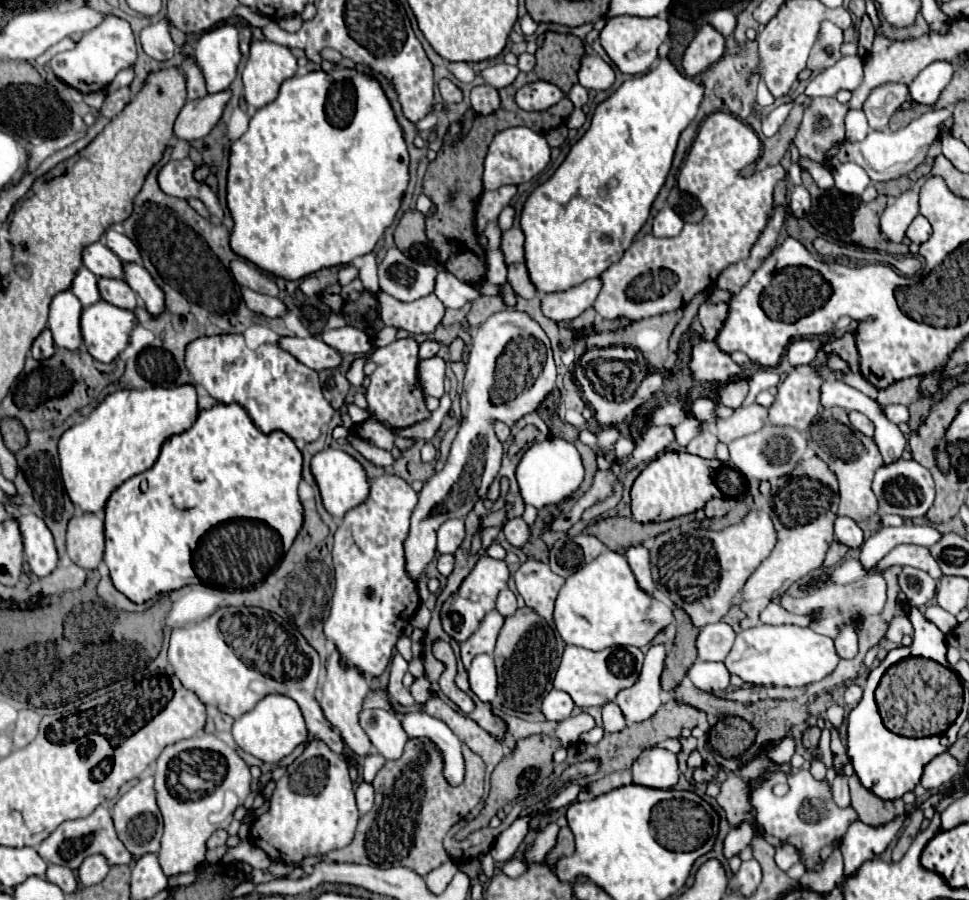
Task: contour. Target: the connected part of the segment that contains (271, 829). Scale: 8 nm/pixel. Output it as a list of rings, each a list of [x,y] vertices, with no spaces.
[[[315,740],[277,780],[271,808],[251,824],[249,834],[251,842],[265,850],[271,860],[299,864],[307,856],[345,848],[353,840],[357,820],[359,812],[347,764],[325,742]]]

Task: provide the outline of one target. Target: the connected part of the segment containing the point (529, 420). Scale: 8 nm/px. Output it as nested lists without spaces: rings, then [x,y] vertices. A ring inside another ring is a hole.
[[[531,412],[531,414],[527,414],[527,416],[523,416],[511,430],[513,430],[513,434],[511,434],[511,438],[515,436],[515,430],[521,430],[525,424],[535,424],[539,430],[543,430],[543,440],[549,436],[549,428],[547,428],[547,424],[539,418],[539,414],[537,412]]]

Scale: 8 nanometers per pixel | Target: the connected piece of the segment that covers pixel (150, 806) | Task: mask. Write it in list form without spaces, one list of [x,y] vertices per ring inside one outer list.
[[[141,778],[127,794],[123,794],[115,806],[113,806],[113,822],[119,840],[125,844],[125,848],[133,854],[133,858],[141,858],[149,852],[159,852],[159,840],[163,834],[163,818],[157,808],[155,790],[153,790],[153,778]]]

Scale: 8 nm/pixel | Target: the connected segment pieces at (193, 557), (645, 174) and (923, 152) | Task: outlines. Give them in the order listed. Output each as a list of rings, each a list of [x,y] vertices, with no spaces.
[[[233,402],[233,404],[215,404],[209,410],[201,410],[197,422],[189,430],[171,436],[161,446],[161,454],[149,470],[131,476],[127,482],[123,482],[121,486],[117,486],[111,492],[111,498],[107,500],[107,506],[105,506],[105,564],[111,572],[113,586],[121,594],[125,594],[131,602],[143,604],[145,600],[155,598],[157,594],[173,592],[187,584],[197,584],[197,582],[211,586],[211,588],[225,590],[225,592],[235,590],[237,586],[239,586],[239,590],[241,590],[241,586],[251,588],[253,586],[251,582],[263,582],[267,578],[267,574],[275,566],[279,566],[281,558],[291,548],[291,544],[303,524],[303,506],[297,496],[297,486],[301,482],[301,462],[303,462],[301,450],[295,446],[295,442],[285,432],[277,430],[271,434],[263,434],[253,424],[251,416],[247,414],[247,410],[243,406]]]
[[[661,58],[655,68],[625,80],[597,106],[589,130],[571,146],[555,174],[531,192],[521,210],[519,224],[525,234],[525,266],[539,292],[565,292],[587,278],[601,276],[611,264],[621,260],[635,234],[647,222],[651,204],[669,174],[677,138],[695,118],[701,100],[703,86],[681,74],[667,58]]]
[[[933,108],[929,112],[925,112],[923,116],[911,120],[907,126],[895,130],[895,132],[883,132],[883,130],[871,130],[867,134],[865,140],[861,142],[843,142],[839,154],[831,160],[825,160],[823,166],[825,168],[835,168],[841,164],[841,158],[845,156],[845,160],[851,160],[855,164],[859,164],[861,168],[865,168],[865,172],[869,174],[869,178],[873,182],[883,182],[883,180],[893,180],[893,178],[899,178],[899,176],[905,176],[905,174],[911,174],[917,164],[921,164],[927,156],[927,150],[929,146],[937,140],[939,136],[939,124],[943,120],[947,120],[951,116],[951,112],[947,108]]]

